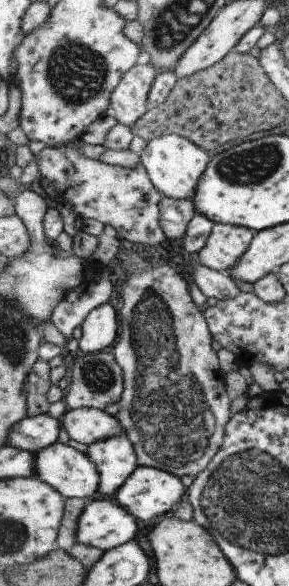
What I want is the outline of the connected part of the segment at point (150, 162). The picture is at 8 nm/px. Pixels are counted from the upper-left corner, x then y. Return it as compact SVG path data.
M176 134L164 135L148 142L140 154L140 162L146 167L150 179L162 195L174 199L192 199L198 183L205 175L211 161L210 153L202 146Z

